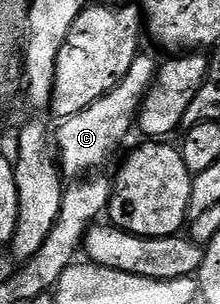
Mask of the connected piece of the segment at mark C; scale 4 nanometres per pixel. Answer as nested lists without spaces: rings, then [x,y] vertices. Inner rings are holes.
[[[146,52],[138,53],[131,64],[127,76],[109,94],[105,94],[95,104],[91,104],[83,112],[64,119],[61,127],[55,130],[55,145],[59,155],[62,171],[66,175],[85,176],[96,166],[101,166],[109,158],[113,146],[117,146],[125,138],[129,129],[134,129],[141,113],[141,102],[153,84],[159,69],[158,59],[153,59]],[[89,170],[89,171],[88,171]]]

